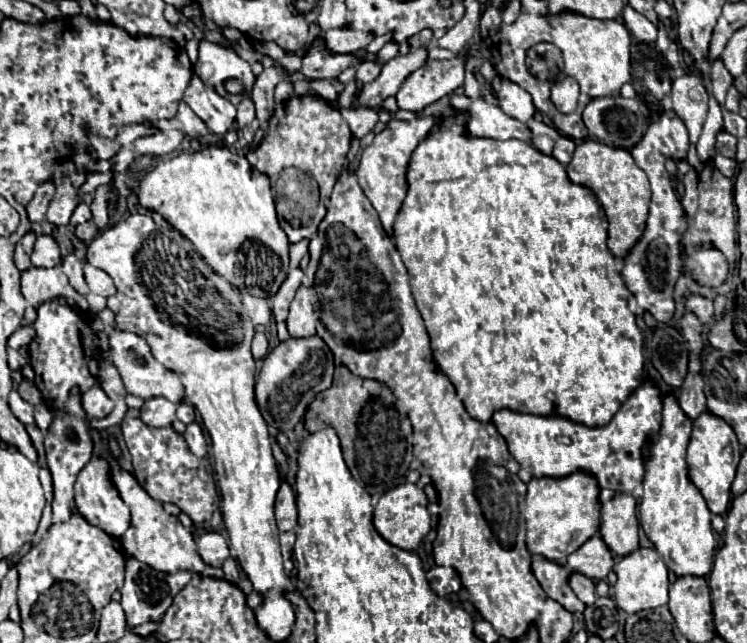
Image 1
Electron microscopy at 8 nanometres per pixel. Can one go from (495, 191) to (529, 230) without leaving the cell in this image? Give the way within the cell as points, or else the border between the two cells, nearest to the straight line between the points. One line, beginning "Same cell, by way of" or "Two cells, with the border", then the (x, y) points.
Same cell, by way of (505, 215)

